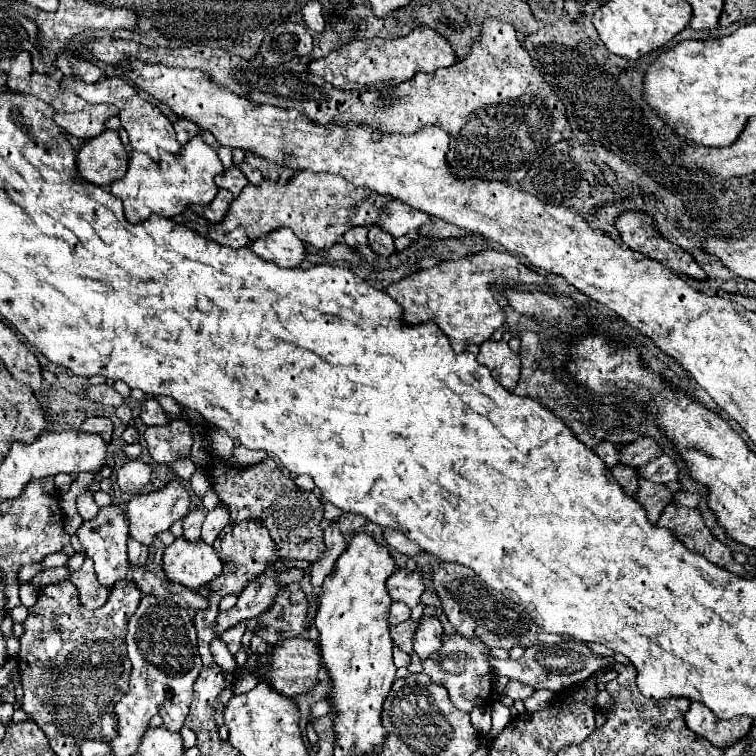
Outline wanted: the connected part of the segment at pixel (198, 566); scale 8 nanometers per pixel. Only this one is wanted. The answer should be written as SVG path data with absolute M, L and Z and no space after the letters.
M177 537L163 553L163 571L167 579L189 589L207 585L221 573L221 567L223 563L217 551L203 539L189 543L185 537Z

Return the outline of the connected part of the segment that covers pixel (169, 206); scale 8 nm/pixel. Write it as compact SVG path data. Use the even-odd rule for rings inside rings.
M199 135L189 139L179 153L161 151L159 161L154 161L139 151L129 157L129 169L123 179L115 181L111 193L123 201L125 217L129 223L141 223L153 215L175 217L189 205L207 205L217 195L215 175L223 173L225 167L219 161L215 149L211 149Z

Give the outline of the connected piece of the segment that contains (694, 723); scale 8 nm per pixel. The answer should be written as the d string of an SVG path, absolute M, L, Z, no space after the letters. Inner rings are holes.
M693 701L687 715L685 715L687 727L711 741L715 747L729 747L737 739L741 739L745 733L749 733L753 719L749 717L733 717L733 719L717 719L705 705Z

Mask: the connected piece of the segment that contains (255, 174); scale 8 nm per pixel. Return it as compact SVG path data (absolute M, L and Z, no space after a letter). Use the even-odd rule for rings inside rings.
M241 163L241 165L239 165L239 169L245 173L245 177L247 177L253 185L259 185L259 183L263 181L261 171L259 171L259 169L255 169L255 167L251 167L249 163Z

